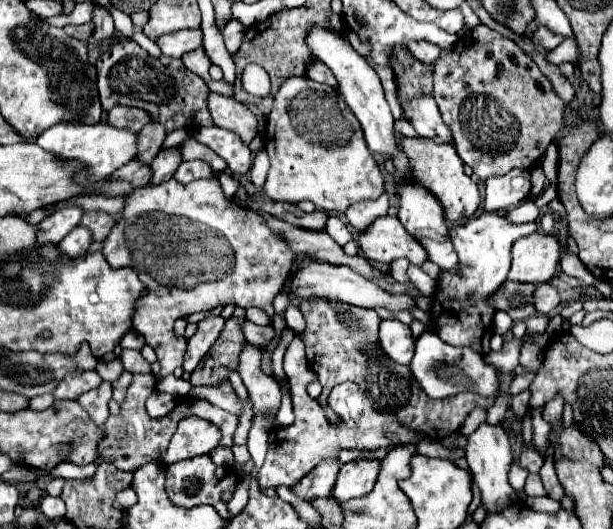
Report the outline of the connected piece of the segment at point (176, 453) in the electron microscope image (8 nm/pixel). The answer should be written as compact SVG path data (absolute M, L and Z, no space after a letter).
M187 416L179 422L163 462L171 464L181 458L208 454L218 446L220 440L221 431L215 424L211 424L199 416Z

